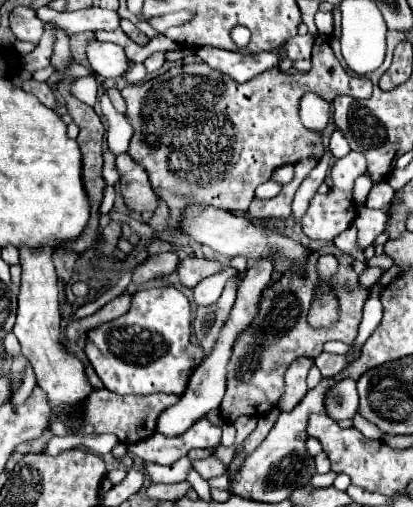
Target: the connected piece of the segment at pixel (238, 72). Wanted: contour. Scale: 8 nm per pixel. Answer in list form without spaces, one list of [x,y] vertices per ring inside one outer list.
[[[213,46],[197,48],[197,56],[209,64],[213,70],[231,76],[235,82],[247,82],[249,78],[273,68],[279,64],[277,52],[261,52],[261,54],[241,54],[219,50]]]

